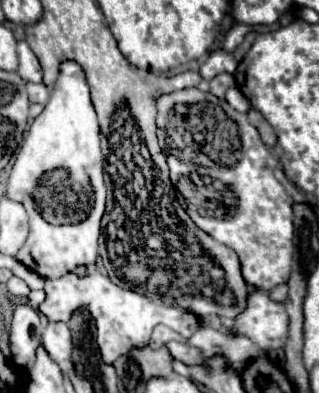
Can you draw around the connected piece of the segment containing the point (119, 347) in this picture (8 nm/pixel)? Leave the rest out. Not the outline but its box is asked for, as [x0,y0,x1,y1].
[39,265,189,363]

